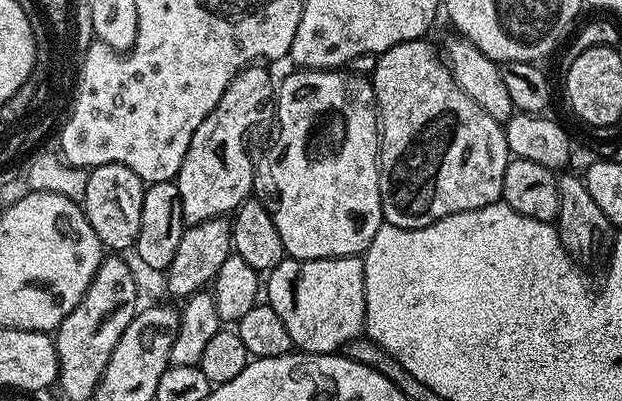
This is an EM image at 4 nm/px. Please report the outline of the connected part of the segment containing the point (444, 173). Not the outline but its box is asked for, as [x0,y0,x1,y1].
[372,38,512,229]

